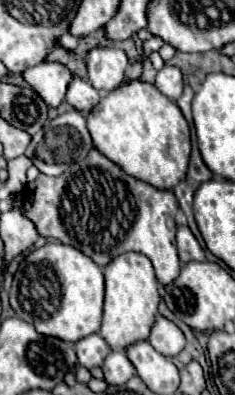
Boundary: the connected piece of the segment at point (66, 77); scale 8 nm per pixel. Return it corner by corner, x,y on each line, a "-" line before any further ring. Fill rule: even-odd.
40,62
24,72
24,80
46,100
48,106
58,108
64,100
72,72
60,62

